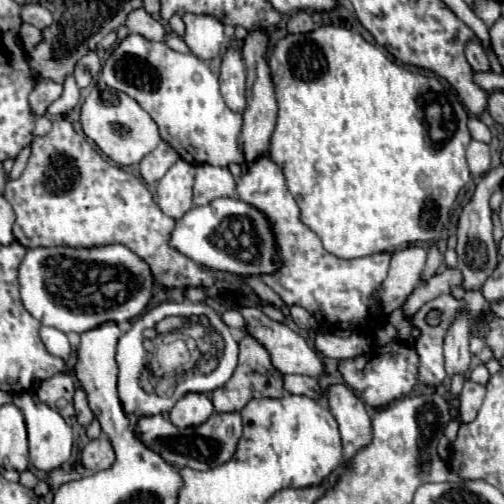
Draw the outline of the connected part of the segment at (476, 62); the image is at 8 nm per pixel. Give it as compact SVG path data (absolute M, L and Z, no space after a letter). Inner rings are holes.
M473 40L467 44L465 56L467 56L467 62L473 66L475 72L489 72L491 70L491 64L489 64L487 54L485 54L483 46L479 44L479 40Z

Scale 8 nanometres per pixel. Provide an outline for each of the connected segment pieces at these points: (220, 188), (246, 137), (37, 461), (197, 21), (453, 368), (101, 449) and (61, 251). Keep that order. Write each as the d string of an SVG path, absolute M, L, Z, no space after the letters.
M199 164L193 186L193 204L201 206L209 204L215 198L227 198L227 196L235 196L235 180L229 168Z
M261 30L251 32L243 42L243 58L247 64L247 110L243 112L243 128L241 128L239 142L243 148L245 166L251 164L255 156L265 156L269 152L269 140L277 120L277 100L273 94L273 82L265 60L265 52L267 52L267 34Z
M31 392L17 394L13 398L13 404L25 416L27 440L29 440L29 462L31 462L31 466L49 472L49 470L55 470L61 464L65 464L69 460L71 448L73 448L73 430L65 424L65 420L59 416L59 412L55 412L47 404L35 400L35 396Z
M183 14L183 22L187 26L183 40L187 42L191 52L205 62L213 60L221 50L221 42L225 40L223 24L213 16L197 14Z
M461 312L445 334L445 370L449 376L465 374L471 364L469 318Z
M107 438L91 440L81 452L81 462L91 472L99 472L99 470L109 468L115 462L115 452L111 448L111 442Z
M123 244L93 248L29 248L19 268L21 300L43 326L83 334L105 322L129 322L143 314L153 298L155 280L149 264Z

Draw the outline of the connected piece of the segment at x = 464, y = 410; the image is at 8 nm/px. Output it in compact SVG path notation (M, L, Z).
M467 380L467 382L463 384L461 408L459 408L459 412L461 412L461 422L471 422L471 420L477 416L481 404L483 404L483 396L485 396L485 386L475 384L475 382L471 382L471 380Z

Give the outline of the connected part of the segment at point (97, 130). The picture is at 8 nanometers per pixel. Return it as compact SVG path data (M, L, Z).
M97 84L91 94L85 98L81 106L81 126L85 134L115 162L121 166L137 164L143 156L147 156L159 142L157 124L151 116L125 92L113 90L105 84Z

